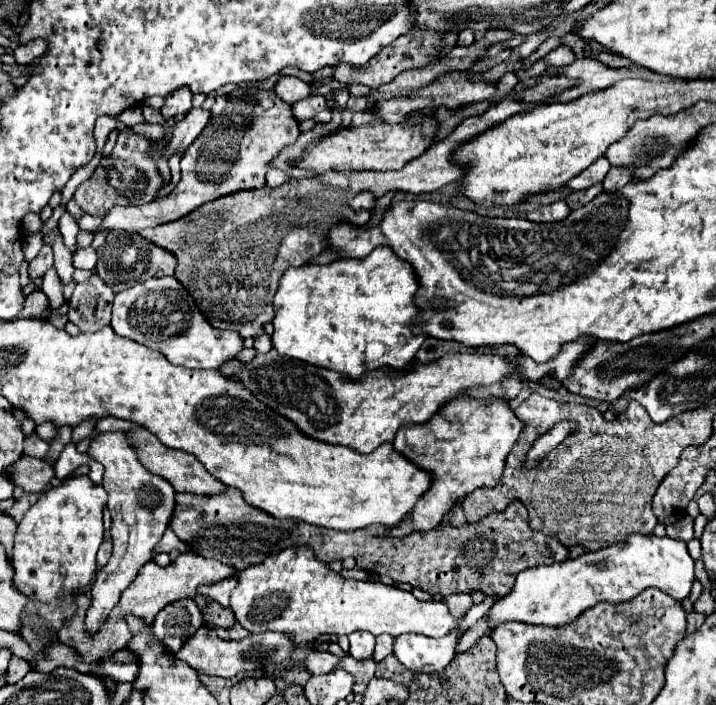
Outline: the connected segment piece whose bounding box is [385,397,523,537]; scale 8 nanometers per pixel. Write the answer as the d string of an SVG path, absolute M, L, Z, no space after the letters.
M473 397L451 399L445 409L439 409L427 423L399 429L393 447L419 469L431 473L431 485L415 503L411 513L397 527L391 527L387 537L405 537L413 531L435 529L451 505L479 487L495 487L503 473L505 457L515 445L523 425L513 415L511 407L501 401L477 401Z

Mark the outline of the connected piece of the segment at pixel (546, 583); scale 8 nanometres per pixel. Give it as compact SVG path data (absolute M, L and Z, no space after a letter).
M635 533L623 545L611 545L547 567L525 569L519 573L511 593L497 599L485 617L489 631L509 621L563 627L597 603L625 603L649 587L667 593L675 601L683 601L689 597L693 581L693 559L683 541Z

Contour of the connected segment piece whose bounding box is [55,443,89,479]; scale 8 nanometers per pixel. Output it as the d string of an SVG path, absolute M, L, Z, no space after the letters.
M69 443L65 449L63 449L63 453L61 453L61 457L59 457L59 461L55 463L55 477L57 479L65 479L69 473L73 473L79 465L83 465L83 463L87 463L87 455L81 455L81 453L77 453L77 449L75 449L75 445L73 443Z

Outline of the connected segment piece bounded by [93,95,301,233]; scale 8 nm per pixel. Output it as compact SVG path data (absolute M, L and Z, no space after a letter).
M225 95L225 97L215 97L215 105L211 107L211 121L207 123L207 127L203 129L203 133L187 147L183 159L181 159L181 181L177 183L177 187L167 195L167 197L159 197L147 205L139 205L139 207L113 207L109 209L109 213L103 217L103 225L93 231L93 233L101 233L101 231L127 231L127 233L135 233L147 227L155 227L155 225L163 225L169 221L175 221L179 217L185 217L187 213L191 213L191 209L197 209L203 203L215 201L217 197L223 195L231 195L237 191L245 191L245 189L261 189L265 185L265 171L269 171L269 161L287 145L291 145L293 141L297 141L299 137L299 123L291 117L291 105L285 103L283 99L275 99L273 107L265 109L259 103L255 103L249 97L233 97L233 95Z

